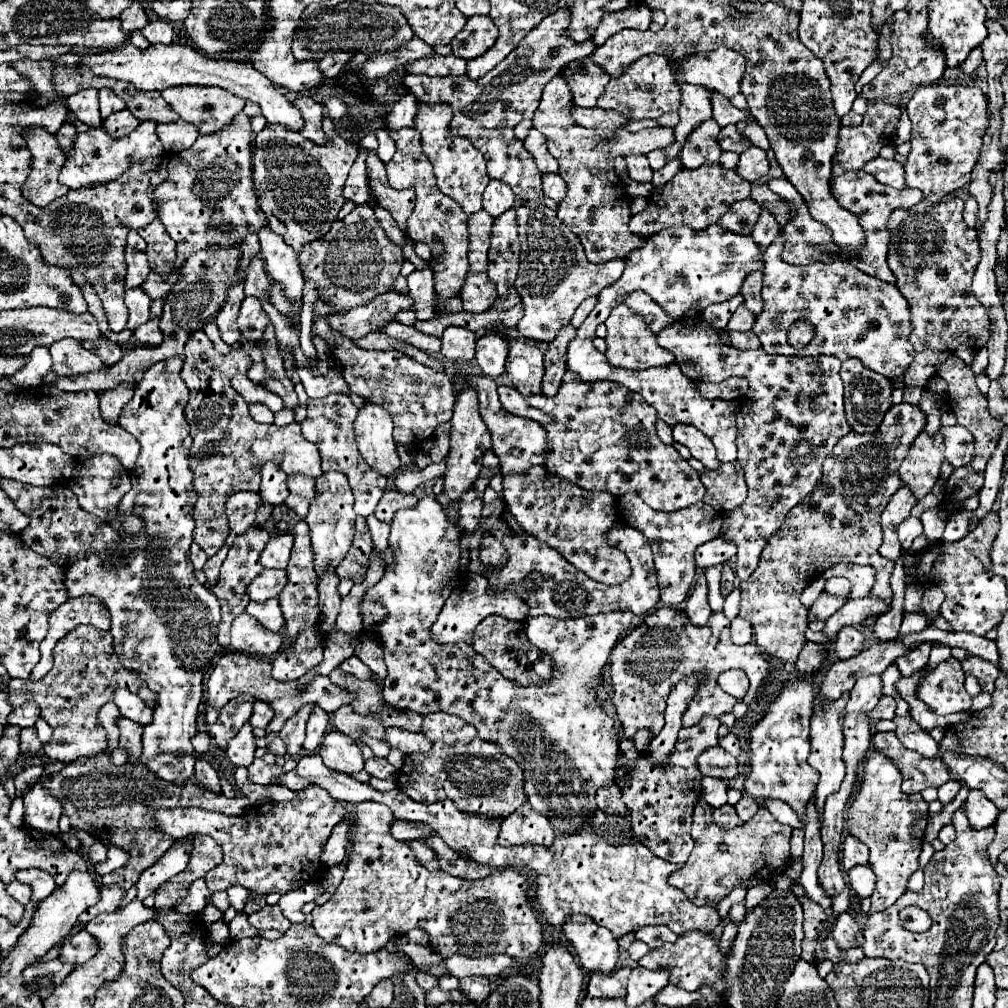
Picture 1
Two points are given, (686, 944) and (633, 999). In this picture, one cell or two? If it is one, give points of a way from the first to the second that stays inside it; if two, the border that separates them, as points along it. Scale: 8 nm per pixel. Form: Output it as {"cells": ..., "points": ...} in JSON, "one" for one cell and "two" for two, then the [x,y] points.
{"cells":"two","points":[[637,964],[652,970],[669,970],[669,984]]}

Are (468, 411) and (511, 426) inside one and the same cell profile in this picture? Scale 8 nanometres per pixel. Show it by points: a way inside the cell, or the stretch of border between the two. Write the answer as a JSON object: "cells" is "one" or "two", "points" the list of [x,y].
{"cells":"two","points":[[456,394],[462,393],[467,389],[474,389],[477,392],[479,413],[487,429],[491,432],[492,449]]}

